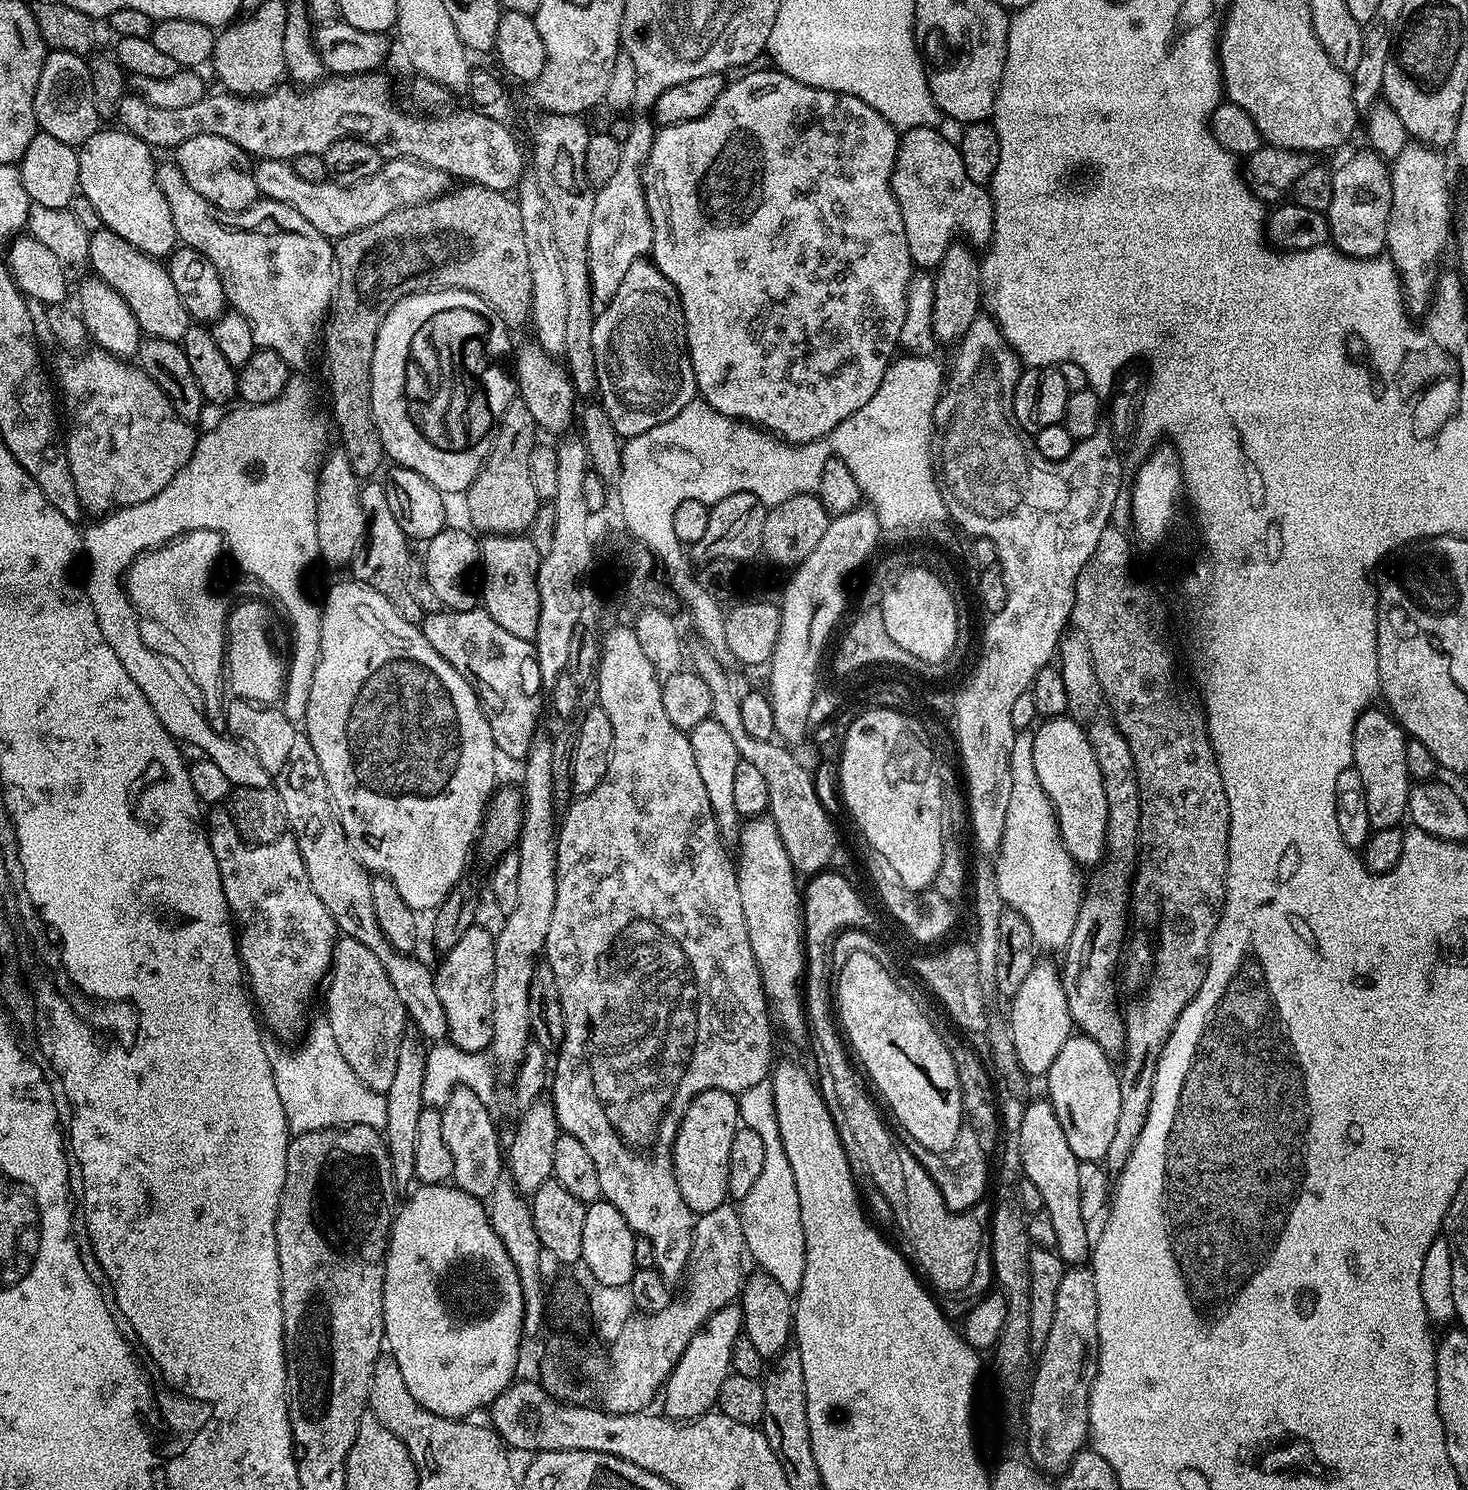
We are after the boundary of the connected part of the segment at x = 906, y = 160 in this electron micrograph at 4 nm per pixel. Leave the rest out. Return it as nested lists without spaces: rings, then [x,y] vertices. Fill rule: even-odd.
[[[910,128],[907,129],[899,137],[896,146],[896,161],[892,167],[892,193],[896,195],[898,202],[898,210],[902,214],[902,222],[906,226],[906,246],[910,246],[910,254],[912,255],[913,265],[920,270],[932,270],[939,264],[940,259],[946,254],[946,250],[957,239],[959,232],[965,232],[967,243],[972,246],[976,244],[987,245],[992,238],[992,197],[989,189],[982,184],[970,182],[970,178],[966,174],[966,166],[962,166],[962,158],[960,157],[960,149],[955,143],[952,144],[948,140],[943,140],[939,136],[939,131],[936,128]]]

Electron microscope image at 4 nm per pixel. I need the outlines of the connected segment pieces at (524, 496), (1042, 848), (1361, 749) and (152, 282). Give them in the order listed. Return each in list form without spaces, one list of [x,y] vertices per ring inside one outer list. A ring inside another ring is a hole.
[[[513,398],[510,406],[506,406],[500,416],[492,451],[489,452],[484,467],[463,497],[464,504],[468,507],[468,520],[477,533],[524,534],[529,531],[527,528],[531,526],[538,507],[534,482],[530,482],[530,450],[534,450],[538,443],[536,432],[538,433],[538,426],[534,422],[534,414],[530,414],[530,410],[526,408],[526,402]]]
[[[1018,734],[1014,738],[1014,750],[1010,754],[1010,807],[1006,810],[1006,826],[1002,834],[1002,846],[998,855],[995,857],[994,865],[996,869],[998,894],[1004,900],[1005,905],[1009,909],[1017,911],[1018,914],[1026,920],[1026,925],[1030,926],[1033,934],[1034,943],[1037,947],[1044,948],[1062,948],[1065,946],[1072,931],[1076,928],[1076,919],[1082,916],[1082,908],[1080,912],[1080,876],[1077,865],[1073,863],[1067,852],[1064,850],[1064,844],[1060,841],[1060,827],[1056,821],[1056,811],[1050,802],[1050,798],[1046,794],[1046,790],[1042,790],[1042,782],[1038,782],[1038,770],[1034,770],[1034,750],[1032,749],[1032,736],[1028,734]]]
[[[1369,706],[1356,717],[1354,734],[1352,735],[1352,763],[1351,767],[1362,774],[1362,786],[1366,790],[1366,810],[1370,814],[1370,826],[1377,828],[1394,828],[1405,819],[1408,810],[1408,790],[1410,777],[1406,764],[1406,748],[1408,740],[1406,733],[1399,723],[1383,707]]]
[[[100,227],[89,235],[88,240],[87,263],[96,271],[93,273],[99,279],[118,290],[126,306],[130,306],[134,318],[138,318],[141,333],[154,338],[183,341],[190,327],[190,317],[186,306],[182,306],[182,298],[178,298],[178,290],[170,279],[167,267],[157,257],[148,256],[142,250],[130,246],[126,238],[118,238],[118,234],[109,228]]]

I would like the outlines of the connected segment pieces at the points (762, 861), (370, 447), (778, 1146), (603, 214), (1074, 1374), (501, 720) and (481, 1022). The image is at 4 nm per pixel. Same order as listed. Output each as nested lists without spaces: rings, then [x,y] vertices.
[[[767,815],[749,819],[740,829],[738,844],[744,847],[740,860],[738,856],[736,877],[742,894],[742,914],[746,914],[750,946],[764,980],[771,1015],[779,1027],[784,1027],[784,1036],[790,1043],[805,1043],[809,1030],[801,984],[806,972],[806,941],[802,935],[802,896],[799,891],[796,893],[798,873],[778,834],[778,826]]]
[[[475,182],[465,183],[463,186],[453,187],[451,190],[445,192],[443,195],[435,196],[432,199],[424,200],[418,204],[406,205],[404,208],[398,208],[393,210],[392,213],[387,214],[384,218],[378,220],[378,222],[374,222],[373,225],[367,225],[365,228],[360,228],[358,230],[354,230],[353,233],[348,233],[345,236],[337,239],[334,244],[334,267],[336,269],[336,291],[332,298],[332,306],[330,309],[330,315],[327,317],[326,326],[328,324],[328,329],[323,329],[322,332],[322,340],[324,336],[324,352],[328,355],[328,372],[332,375],[332,380],[336,383],[336,424],[340,427],[340,440],[342,443],[343,451],[347,452],[348,460],[352,464],[352,469],[356,471],[357,476],[361,478],[372,478],[376,471],[379,473],[381,471],[380,463],[385,463],[386,457],[384,455],[384,447],[382,446],[382,442],[380,441],[380,435],[376,432],[376,425],[372,422],[372,403],[370,402],[370,366],[372,365],[372,359],[374,358],[374,342],[376,341],[376,335],[378,334],[378,330],[382,326],[382,322],[386,318],[386,314],[398,303],[398,301],[403,296],[413,296],[415,292],[431,292],[438,288],[457,288],[458,290],[466,290],[467,292],[473,292],[474,294],[478,294],[486,303],[489,304],[491,308],[497,314],[504,319],[505,325],[509,329],[515,330],[519,324],[527,325],[530,320],[530,313],[532,311],[532,283],[530,282],[530,261],[528,256],[526,255],[526,233],[522,231],[522,214],[518,214],[518,206],[516,205],[515,199],[508,192],[499,192],[498,190],[490,190],[486,186],[482,186],[481,184]]]
[[[771,1079],[758,1082],[739,1093],[738,1103],[741,1125],[758,1130],[762,1142],[766,1142],[766,1163],[762,1166],[762,1174],[738,1208],[744,1246],[747,1255],[760,1263],[757,1264],[759,1271],[770,1274],[770,1278],[774,1278],[782,1290],[796,1294],[802,1286],[802,1274],[806,1270],[806,1238],[794,1170],[790,1170],[790,1158],[786,1158],[778,1130]]]
[[[645,118],[631,125],[628,136],[620,145],[622,158],[618,170],[610,177],[610,182],[596,192],[594,218],[590,222],[590,246],[588,265],[590,266],[590,286],[592,298],[597,305],[607,305],[618,294],[622,278],[626,278],[630,266],[636,260],[643,260],[652,251],[652,219],[644,197],[644,164],[652,149],[654,124]]]
[[[1072,1266],[1065,1271],[1054,1302],[1054,1322],[1039,1352],[1040,1361],[1034,1364],[1036,1377],[1032,1380],[1028,1408],[1026,1404],[1028,1452],[1041,1469],[1060,1470],[1089,1439],[1088,1395],[1100,1361],[1098,1290],[1094,1286],[1091,1267]]]
[[[479,607],[468,612],[429,611],[423,617],[422,631],[426,642],[474,685],[481,705],[488,711],[488,725],[497,753],[516,762],[523,761],[537,735],[540,707],[546,704],[545,697],[544,700],[540,697],[542,685],[533,641],[514,638],[510,630],[502,630],[502,626]]]
[[[473,926],[466,930],[458,944],[443,957],[440,969],[435,969],[438,1000],[445,1010],[448,1023],[447,1039],[462,1052],[484,1054],[494,1038],[494,998],[492,983],[495,972],[496,937],[493,929]]]

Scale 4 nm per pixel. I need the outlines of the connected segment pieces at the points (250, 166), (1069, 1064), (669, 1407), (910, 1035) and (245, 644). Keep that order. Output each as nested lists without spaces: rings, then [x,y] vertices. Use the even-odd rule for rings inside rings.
[[[198,134],[177,144],[174,155],[175,164],[182,170],[182,178],[186,178],[194,194],[202,194],[206,202],[227,212],[241,212],[256,203],[258,193],[253,161],[247,152],[234,146],[234,142],[218,138],[218,134]]]
[[[1083,1034],[1068,1037],[1066,1046],[1058,1050],[1054,1066],[1050,1066],[1046,1083],[1046,1099],[1054,1106],[1058,1122],[1062,1122],[1062,1134],[1070,1142],[1076,1159],[1103,1161],[1110,1150],[1114,1129],[1118,1126],[1118,1110],[1122,1110],[1122,1083],[1112,1069],[1113,1061],[1107,1052],[1094,1042],[1094,1038]]]
[[[739,1303],[727,1304],[722,1310],[718,1310],[712,1317],[699,1328],[690,1338],[690,1342],[682,1350],[678,1362],[672,1367],[672,1373],[668,1375],[668,1383],[662,1389],[662,1400],[664,1396],[663,1415],[669,1420],[679,1420],[681,1422],[691,1422],[697,1420],[699,1416],[705,1416],[717,1407],[722,1390],[722,1382],[732,1372],[732,1351],[734,1342],[743,1333],[744,1314]]]
[[[858,955],[852,956],[848,960],[848,968],[842,968],[840,975],[835,977],[834,1004],[838,1009],[838,1023],[855,1059],[862,1068],[864,1063],[863,1071],[867,1079],[874,1088],[876,1083],[875,1091],[880,1091],[885,1102],[892,1107],[896,1115],[895,1123],[906,1126],[906,1130],[910,1130],[910,1134],[914,1134],[914,1138],[918,1138],[918,1142],[922,1142],[922,1146],[927,1146],[929,1150],[950,1150],[958,1138],[958,1130],[965,1123],[958,1070],[951,1050],[942,1040],[936,1040],[937,1032],[932,1032],[932,1028],[924,1024],[924,1016],[912,1008],[912,1000],[908,1000],[908,996],[904,996],[904,992],[900,992],[900,988],[896,988],[896,984],[892,984],[884,972],[880,972],[880,964],[876,964],[876,960]]]
[[[239,601],[229,613],[226,625],[228,637],[228,686],[239,699],[257,702],[262,706],[277,703],[282,697],[286,683],[286,668],[276,656],[262,619],[266,616],[265,608],[258,602]]]

